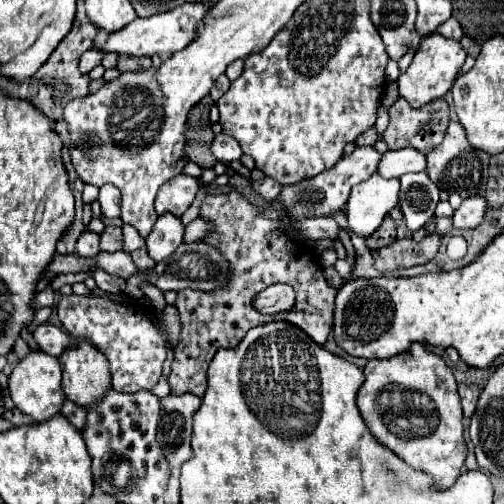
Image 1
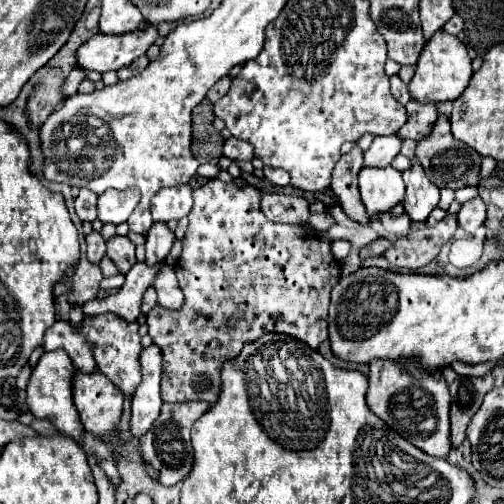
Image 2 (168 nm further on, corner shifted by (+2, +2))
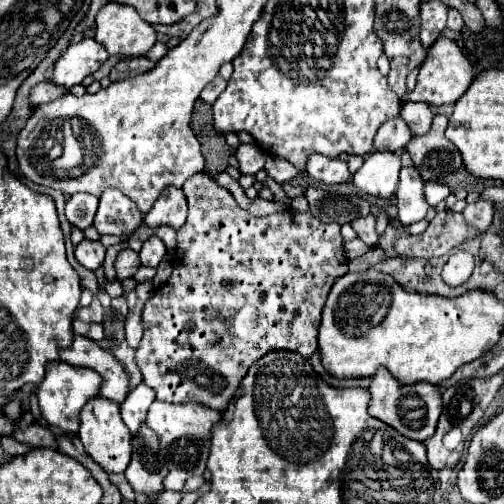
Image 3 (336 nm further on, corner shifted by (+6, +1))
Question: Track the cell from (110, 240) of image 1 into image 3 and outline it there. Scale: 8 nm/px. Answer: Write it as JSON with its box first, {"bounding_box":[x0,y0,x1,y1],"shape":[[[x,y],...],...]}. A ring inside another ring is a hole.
{"bounding_box":[116,249,140,279],"shape":[[[122,249],[116,257],[116,273],[118,273],[118,279],[128,279],[128,277],[134,277],[134,273],[138,271],[140,267],[140,257],[136,251],[132,249]]]}

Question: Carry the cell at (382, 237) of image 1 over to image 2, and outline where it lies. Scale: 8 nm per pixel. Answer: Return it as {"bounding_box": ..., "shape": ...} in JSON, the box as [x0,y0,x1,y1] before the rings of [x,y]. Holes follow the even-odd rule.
{"bounding_box":[360,238,392,260],"shape":[[[378,238],[378,240],[374,240],[372,244],[368,244],[368,246],[364,246],[364,248],[360,250],[360,258],[364,260],[364,258],[368,258],[368,256],[382,256],[384,250],[386,250],[390,244],[392,244],[392,242],[390,242],[388,238]]]}

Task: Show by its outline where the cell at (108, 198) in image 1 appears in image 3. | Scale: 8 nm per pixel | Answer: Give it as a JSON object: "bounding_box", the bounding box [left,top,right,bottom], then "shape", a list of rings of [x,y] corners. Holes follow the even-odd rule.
{"bounding_box":[94,189,142,235],"shape":[[[106,189],[100,195],[100,207],[94,217],[94,227],[100,235],[130,235],[142,227],[142,213],[118,189]]]}

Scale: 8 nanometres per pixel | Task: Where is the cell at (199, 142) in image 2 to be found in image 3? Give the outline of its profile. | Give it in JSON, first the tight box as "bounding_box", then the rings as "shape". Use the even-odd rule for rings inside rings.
{"bounding_box":[194,101,232,173],"shape":[[[196,101],[196,113],[194,113],[194,133],[202,145],[202,155],[206,157],[206,173],[220,173],[228,167],[228,159],[232,155],[232,149],[228,147],[222,133],[218,133],[210,119],[210,105],[204,101]]]}

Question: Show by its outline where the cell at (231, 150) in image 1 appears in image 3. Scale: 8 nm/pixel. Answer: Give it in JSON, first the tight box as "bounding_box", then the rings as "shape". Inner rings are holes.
{"bounding_box":[236,145,266,175],"shape":[[[240,145],[236,149],[236,159],[244,175],[256,175],[260,169],[264,169],[266,155],[256,145]]]}

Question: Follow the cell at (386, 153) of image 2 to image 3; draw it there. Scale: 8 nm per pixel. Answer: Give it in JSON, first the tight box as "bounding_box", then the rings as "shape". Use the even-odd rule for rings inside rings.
{"bounding_box":[374,115,412,151],"shape":[[[400,115],[396,119],[388,119],[384,127],[380,127],[376,139],[374,139],[374,149],[378,151],[400,151],[404,145],[412,139],[412,131],[408,131],[408,125]]]}

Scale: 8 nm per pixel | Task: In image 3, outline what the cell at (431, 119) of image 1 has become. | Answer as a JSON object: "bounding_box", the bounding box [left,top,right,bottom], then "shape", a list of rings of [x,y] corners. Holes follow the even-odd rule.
{"bounding_box":[400,103,434,135],"shape":[[[402,103],[402,111],[400,111],[402,119],[408,123],[408,127],[412,129],[414,135],[424,135],[430,131],[434,113],[430,111],[428,103]]]}

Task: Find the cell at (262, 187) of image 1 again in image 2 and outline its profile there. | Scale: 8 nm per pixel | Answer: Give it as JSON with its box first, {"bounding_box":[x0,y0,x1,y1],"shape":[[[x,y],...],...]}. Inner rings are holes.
{"bounding_box":[264,166,290,186],"shape":[[[264,166],[264,178],[276,186],[288,186],[290,184],[290,176],[286,170],[282,168],[268,168]]]}

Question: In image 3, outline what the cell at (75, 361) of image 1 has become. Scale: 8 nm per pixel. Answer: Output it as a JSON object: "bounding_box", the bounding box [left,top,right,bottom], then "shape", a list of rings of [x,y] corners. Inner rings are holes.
{"bounding_box":[80,399,130,473],"shape":[[[92,399],[86,403],[86,407],[80,413],[80,441],[84,443],[86,453],[108,473],[124,473],[128,463],[130,463],[130,431],[124,427],[124,421],[120,417],[120,407],[118,403],[112,403],[110,399]]]}

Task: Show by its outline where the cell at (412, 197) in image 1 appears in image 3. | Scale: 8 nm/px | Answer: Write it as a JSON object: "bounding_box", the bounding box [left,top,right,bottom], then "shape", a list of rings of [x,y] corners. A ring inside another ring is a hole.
{"bounding_box":[398,167,428,225],"shape":[[[402,167],[400,169],[400,181],[398,181],[398,219],[402,225],[412,225],[426,217],[428,203],[424,201],[424,181],[420,173],[414,167]]]}

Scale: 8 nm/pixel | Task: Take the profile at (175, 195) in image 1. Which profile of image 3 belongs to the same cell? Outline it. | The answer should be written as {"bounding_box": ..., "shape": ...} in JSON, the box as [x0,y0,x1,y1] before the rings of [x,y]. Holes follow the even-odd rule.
{"bounding_box":[144,187,186,229],"shape":[[[176,187],[164,189],[154,207],[144,217],[144,223],[152,229],[162,225],[178,229],[184,221],[186,221],[186,199],[182,189]]]}

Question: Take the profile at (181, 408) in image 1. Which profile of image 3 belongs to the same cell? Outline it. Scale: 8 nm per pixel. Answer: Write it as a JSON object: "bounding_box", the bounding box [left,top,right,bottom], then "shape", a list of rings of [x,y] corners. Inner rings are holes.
{"bounding_box":[146,401,222,491],"shape":[[[162,401],[152,403],[146,423],[150,429],[158,433],[160,453],[168,459],[170,473],[164,479],[166,489],[180,491],[186,479],[206,473],[210,435],[212,435],[214,423],[220,421],[220,415],[222,415],[220,411],[212,411],[210,407],[204,407],[200,403],[184,403],[184,405],[172,405],[172,403],[162,403]]]}

